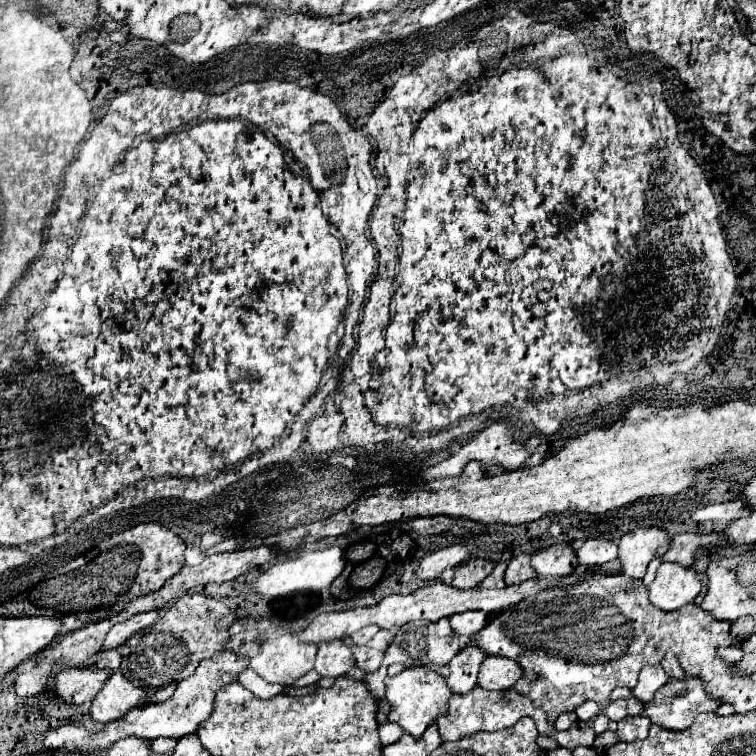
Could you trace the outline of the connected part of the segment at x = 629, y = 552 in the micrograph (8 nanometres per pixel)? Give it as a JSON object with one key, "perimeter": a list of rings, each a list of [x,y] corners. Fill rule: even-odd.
{"perimeter":[[[641,527],[625,533],[619,541],[621,573],[633,579],[643,579],[649,561],[661,557],[667,551],[669,541],[669,535],[659,527]]]}

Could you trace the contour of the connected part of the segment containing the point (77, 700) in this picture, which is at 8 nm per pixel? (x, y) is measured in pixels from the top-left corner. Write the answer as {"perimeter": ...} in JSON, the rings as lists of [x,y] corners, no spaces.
{"perimeter":[[[65,667],[55,675],[55,689],[65,703],[81,705],[93,701],[109,677],[109,669]]]}

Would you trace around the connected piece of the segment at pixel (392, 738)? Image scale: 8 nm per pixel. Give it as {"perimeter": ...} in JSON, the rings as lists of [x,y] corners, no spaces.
{"perimeter":[[[385,723],[385,725],[381,725],[379,733],[381,733],[381,743],[383,745],[391,745],[391,743],[399,741],[399,737],[401,737],[403,731],[397,725],[393,725],[393,723]]]}

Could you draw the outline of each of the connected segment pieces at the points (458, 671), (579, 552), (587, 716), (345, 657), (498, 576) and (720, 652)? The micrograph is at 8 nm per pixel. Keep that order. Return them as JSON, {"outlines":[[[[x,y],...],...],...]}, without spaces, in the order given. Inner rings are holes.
{"outlines":[[[[463,649],[463,653],[457,653],[453,661],[449,663],[449,675],[447,685],[453,693],[467,695],[477,685],[477,673],[479,665],[487,657],[485,653],[479,653],[479,649]]],[[[587,539],[579,549],[575,549],[575,555],[585,567],[603,567],[605,563],[617,559],[617,543],[605,539]]],[[[585,701],[583,705],[579,705],[579,707],[575,709],[577,719],[579,719],[579,721],[585,721],[585,723],[593,721],[599,713],[601,713],[601,707],[599,707],[595,701]]],[[[343,641],[331,645],[319,645],[315,661],[315,671],[319,673],[319,677],[335,679],[339,675],[347,675],[353,667],[355,667],[353,651]]],[[[497,563],[495,569],[477,585],[479,589],[501,589],[503,583],[503,573],[505,573],[505,563]]],[[[721,647],[717,649],[717,657],[725,661],[737,662],[743,657],[743,649],[741,647]]]]}

